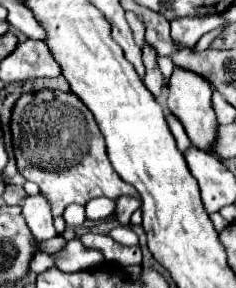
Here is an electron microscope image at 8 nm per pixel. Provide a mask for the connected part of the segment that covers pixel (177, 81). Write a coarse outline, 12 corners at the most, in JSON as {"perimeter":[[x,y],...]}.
{"perimeter":[[171,74],[167,110],[191,144],[211,152],[219,128],[209,82]]}

